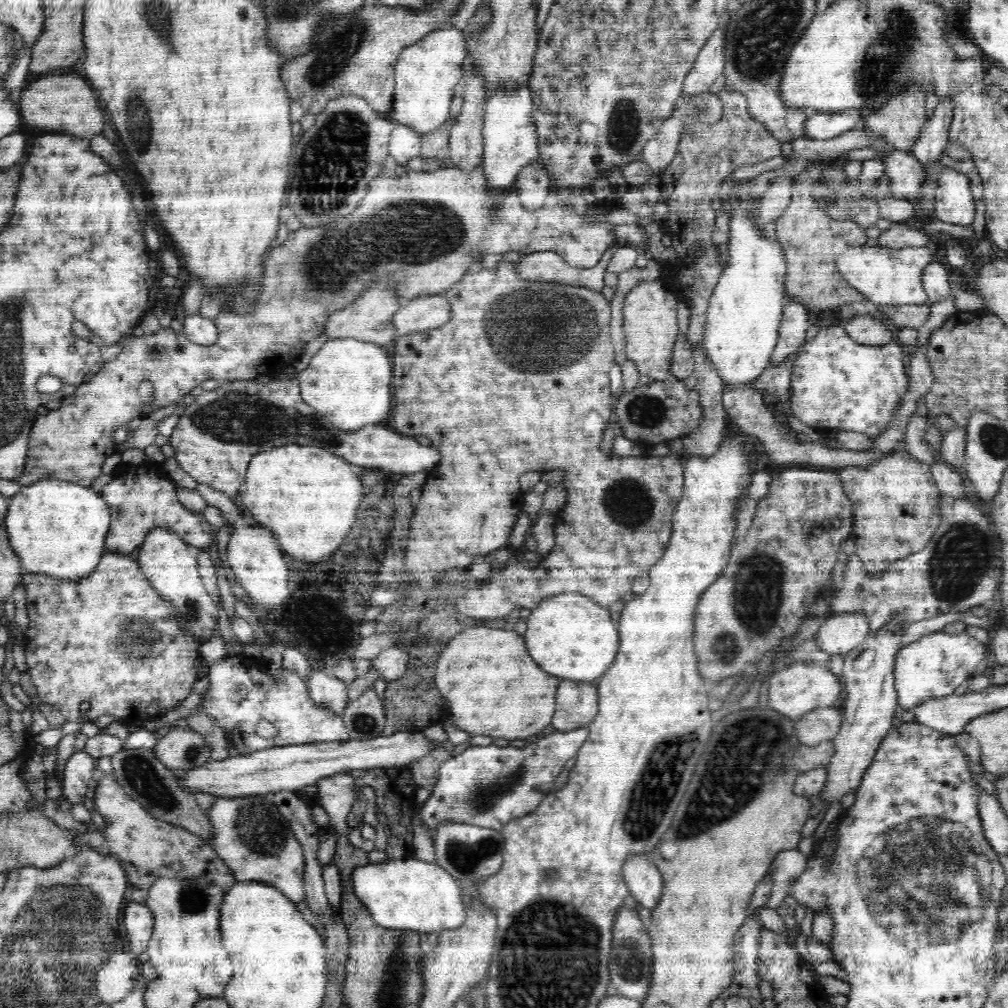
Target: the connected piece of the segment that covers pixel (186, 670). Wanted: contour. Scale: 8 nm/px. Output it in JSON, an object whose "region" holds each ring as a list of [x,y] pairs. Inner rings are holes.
{"region":[[[105,552],[98,566],[88,576],[81,577],[74,581],[58,580],[54,577],[42,573],[22,573],[22,584],[26,587],[26,603],[28,609],[28,631],[24,637],[25,655],[27,661],[27,672],[31,681],[36,687],[36,694],[43,703],[54,705],[60,709],[60,712],[66,717],[67,722],[84,723],[93,721],[98,716],[112,714],[116,721],[128,725],[128,728],[134,729],[134,726],[143,724],[148,721],[160,719],[165,713],[174,710],[174,706],[184,699],[192,691],[194,681],[199,679],[200,675],[205,672],[206,667],[203,664],[200,646],[202,643],[188,635],[179,621],[176,619],[177,610],[173,609],[168,600],[163,597],[152,586],[148,584],[148,579],[144,575],[141,566],[137,560],[132,559],[129,555],[120,553]],[[88,702],[89,710],[82,716],[80,714],[80,704]]]}

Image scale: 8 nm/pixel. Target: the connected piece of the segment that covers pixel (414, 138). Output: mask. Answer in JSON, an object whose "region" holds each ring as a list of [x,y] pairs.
{"region":[[[405,125],[396,126],[389,140],[389,154],[400,167],[406,166],[412,158],[421,156],[424,135],[412,131]]]}

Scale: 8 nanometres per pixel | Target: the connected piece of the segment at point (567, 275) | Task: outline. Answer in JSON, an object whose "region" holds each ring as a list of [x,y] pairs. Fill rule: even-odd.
{"region":[[[543,251],[524,255],[514,265],[518,275],[527,281],[559,282],[596,292],[603,289],[602,262],[592,268],[578,268],[570,266],[552,251]]]}

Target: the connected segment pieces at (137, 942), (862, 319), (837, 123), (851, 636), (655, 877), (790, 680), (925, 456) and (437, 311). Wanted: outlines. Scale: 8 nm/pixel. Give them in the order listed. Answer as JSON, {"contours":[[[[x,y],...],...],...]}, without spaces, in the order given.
{"contours":[[[[130,900],[124,912],[124,924],[134,956],[146,952],[154,926],[154,915],[146,903]]],[[[857,314],[844,325],[846,333],[853,341],[860,344],[878,346],[892,342],[895,338],[895,330],[887,323],[870,315]]],[[[844,110],[836,112],[819,112],[810,116],[806,124],[806,140],[830,140],[855,128],[864,120],[863,111]]],[[[838,613],[828,618],[812,639],[822,651],[844,655],[857,649],[870,634],[870,623],[866,615]]],[[[648,853],[628,856],[622,875],[636,902],[652,912],[662,894],[662,874],[647,856]]],[[[795,663],[780,669],[770,677],[767,706],[777,713],[797,720],[811,710],[834,707],[841,690],[843,690],[842,681],[830,670],[816,664]]],[[[917,412],[912,414],[910,422],[907,424],[906,432],[904,433],[903,440],[900,448],[905,451],[912,458],[931,464],[936,461],[937,455],[931,450],[925,441],[925,430],[928,422],[928,414],[920,415]]],[[[444,294],[422,296],[410,302],[392,315],[397,336],[424,332],[446,324],[451,317],[449,301]]]]}

